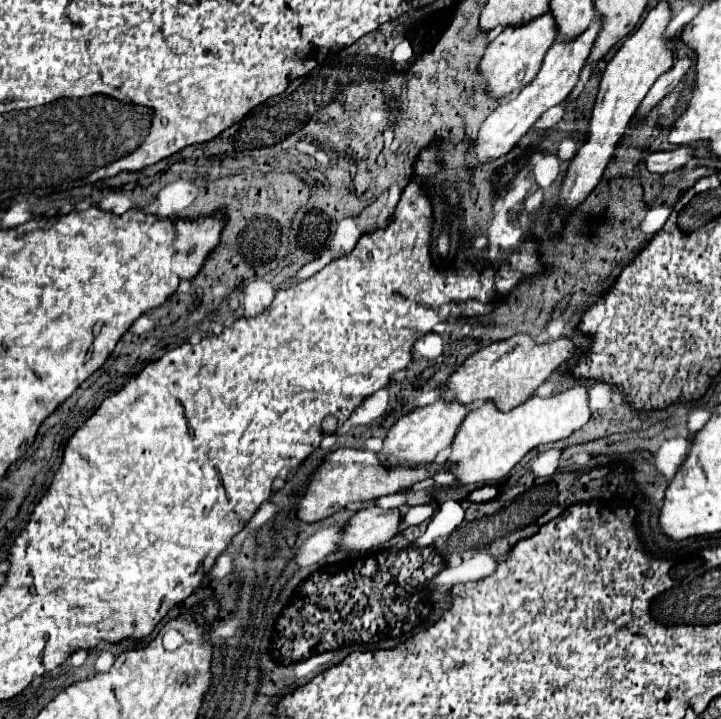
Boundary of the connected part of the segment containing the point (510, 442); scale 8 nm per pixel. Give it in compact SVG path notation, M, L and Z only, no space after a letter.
M575 385L547 397L531 397L511 411L495 411L495 403L477 403L461 423L449 463L457 465L457 487L465 483L493 483L503 479L531 449L567 439L591 419L587 387Z

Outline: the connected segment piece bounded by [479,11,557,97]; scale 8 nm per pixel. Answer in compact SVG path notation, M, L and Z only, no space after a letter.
M547 11L539 15L539 19L531 19L531 23L523 23L523 27L507 27L503 29L487 47L483 59L481 59L481 73L487 77L487 89L493 97L507 97L509 93L519 91L523 85L533 81L533 77L539 73L543 55L547 53L547 47L557 37L555 17Z

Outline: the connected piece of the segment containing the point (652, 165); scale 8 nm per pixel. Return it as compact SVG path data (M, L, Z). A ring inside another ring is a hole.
M677 147L673 151L655 151L649 157L645 157L645 165L651 173L671 173L677 169L683 169L687 161L693 159L695 149L693 147Z

